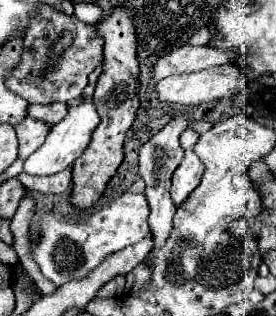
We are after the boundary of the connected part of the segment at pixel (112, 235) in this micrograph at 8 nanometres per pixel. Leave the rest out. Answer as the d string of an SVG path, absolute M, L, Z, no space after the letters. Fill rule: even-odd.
M123 194L83 220L71 220L63 214L45 214L39 222L39 238L31 242L31 258L39 270L55 286L63 286L71 280L81 280L93 272L107 256L131 246L149 236L149 204L143 194Z

